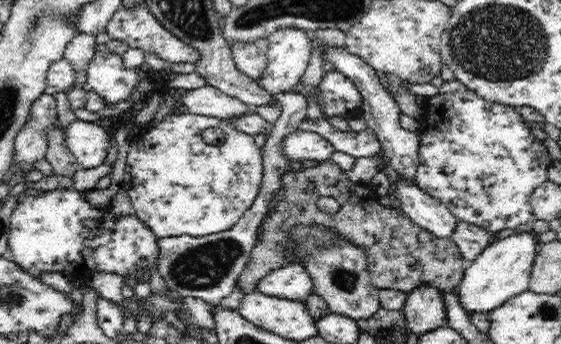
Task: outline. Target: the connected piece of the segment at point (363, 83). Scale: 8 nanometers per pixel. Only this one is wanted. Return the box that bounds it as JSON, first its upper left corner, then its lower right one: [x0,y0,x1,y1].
[323,46,420,180]

